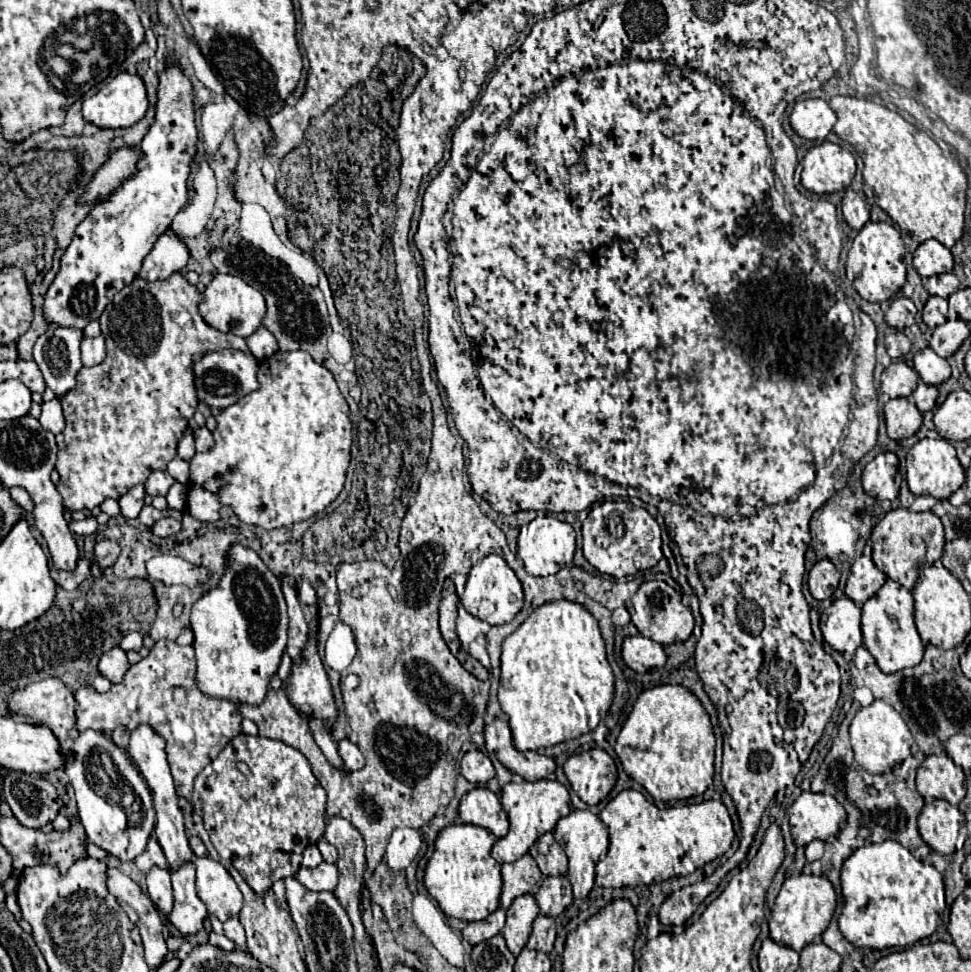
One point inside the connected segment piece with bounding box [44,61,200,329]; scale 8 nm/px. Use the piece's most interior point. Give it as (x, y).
(106, 253)

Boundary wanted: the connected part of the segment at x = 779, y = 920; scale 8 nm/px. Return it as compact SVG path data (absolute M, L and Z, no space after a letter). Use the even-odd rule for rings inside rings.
M806 873L788 877L772 907L770 937L780 945L788 945L794 951L802 951L808 943L814 941L814 937L824 933L834 911L836 911L836 891L828 881L828 877Z

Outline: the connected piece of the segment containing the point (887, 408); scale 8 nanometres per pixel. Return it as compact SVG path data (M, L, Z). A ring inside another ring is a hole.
M906 397L890 399L884 405L884 419L886 419L888 435L896 441L912 437L922 425L922 413L912 403L912 399Z

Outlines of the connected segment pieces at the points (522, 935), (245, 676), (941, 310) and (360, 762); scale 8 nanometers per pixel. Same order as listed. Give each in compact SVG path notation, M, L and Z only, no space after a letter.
M522 895L522 897L516 897L514 903L510 905L510 909L506 911L506 925L502 929L502 935L506 939L506 945L508 949L518 955L530 933L532 933L532 923L534 919L538 917L538 903L532 895Z
M240 543L230 547L226 573L194 603L190 627L194 631L192 647L198 661L200 691L210 697L258 705L286 649L288 615L280 579L252 547Z
M930 297L922 309L922 319L928 325L928 329L934 329L946 321L948 301L942 297Z
M348 739L338 743L338 753L342 753L342 761L344 761L344 765L346 765L348 771L360 771L364 767L364 755Z

